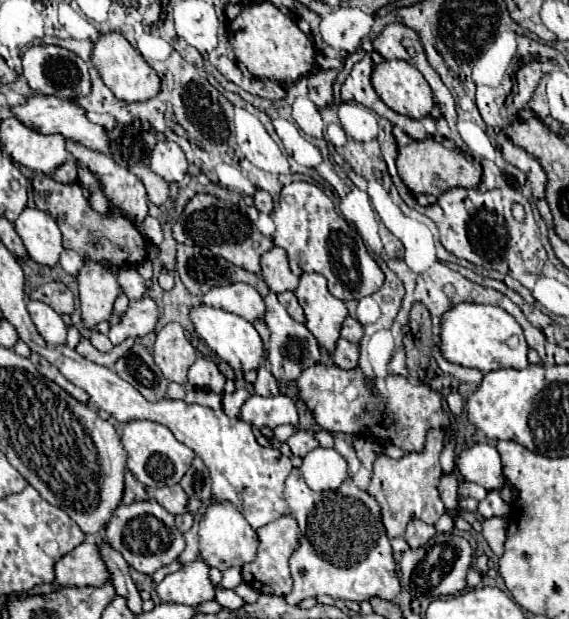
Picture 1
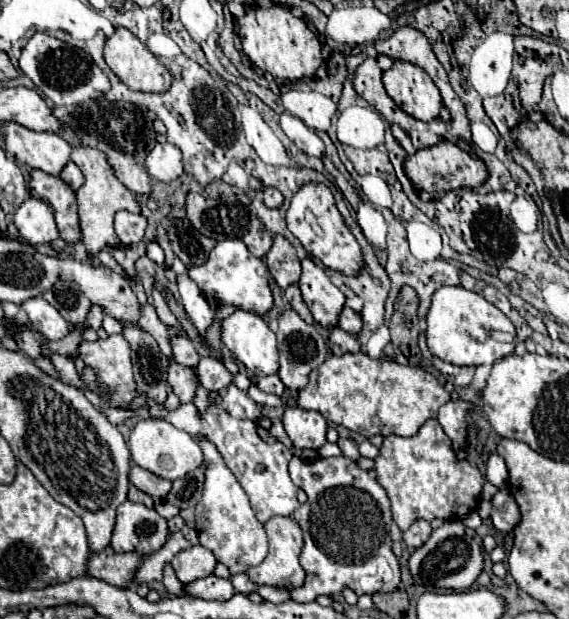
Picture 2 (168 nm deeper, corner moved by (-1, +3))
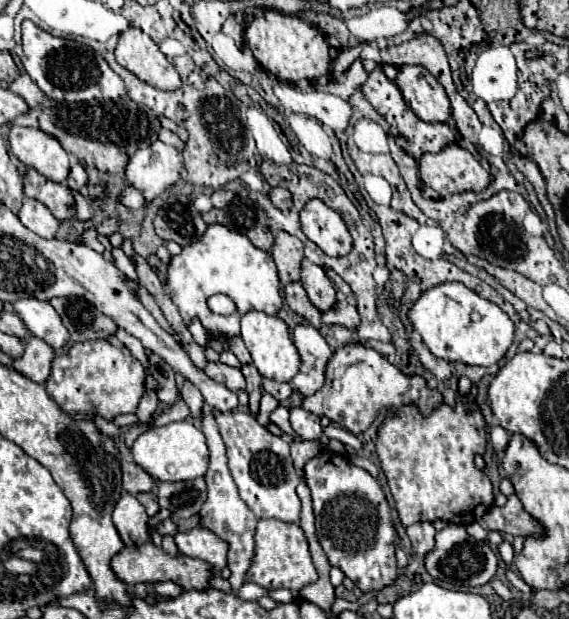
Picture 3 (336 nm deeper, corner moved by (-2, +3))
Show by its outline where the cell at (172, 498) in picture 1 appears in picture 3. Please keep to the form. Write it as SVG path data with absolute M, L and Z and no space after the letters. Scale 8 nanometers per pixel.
M122 460L122 488L130 494L150 492L156 486L156 480L146 474L138 464Z

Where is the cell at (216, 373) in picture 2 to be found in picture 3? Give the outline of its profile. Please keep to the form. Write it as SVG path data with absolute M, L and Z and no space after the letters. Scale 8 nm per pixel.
M208 362L204 372L206 372L208 378L212 378L214 382L224 384L232 392L238 392L238 390L246 388L246 380L244 380L244 376L238 368L230 368L230 366L220 364L220 362Z

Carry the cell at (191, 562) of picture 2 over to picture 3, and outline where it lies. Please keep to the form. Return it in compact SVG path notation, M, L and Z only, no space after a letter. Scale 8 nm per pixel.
M196 526L188 532L178 532L174 536L180 554L206 560L214 572L220 572L226 566L226 554L228 554L228 542L218 538L212 530L206 530L202 526Z

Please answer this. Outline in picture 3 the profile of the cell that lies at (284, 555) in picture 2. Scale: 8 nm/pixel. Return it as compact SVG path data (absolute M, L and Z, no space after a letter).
M258 520L254 540L254 558L250 560L250 570L246 570L246 582L254 582L266 590L288 588L298 592L302 586L318 580L316 568L310 560L308 540L298 524L286 524L280 520Z

